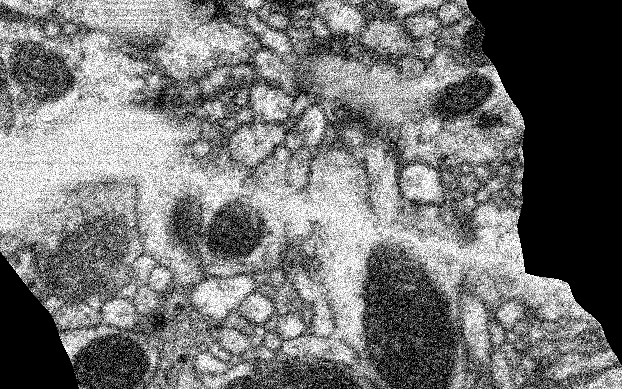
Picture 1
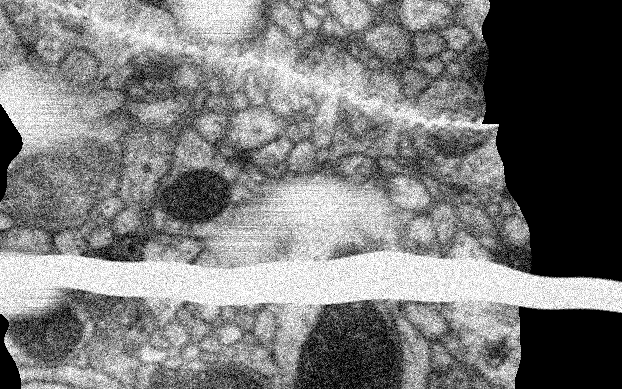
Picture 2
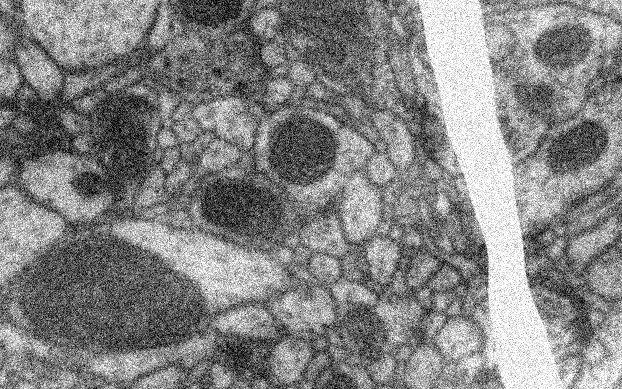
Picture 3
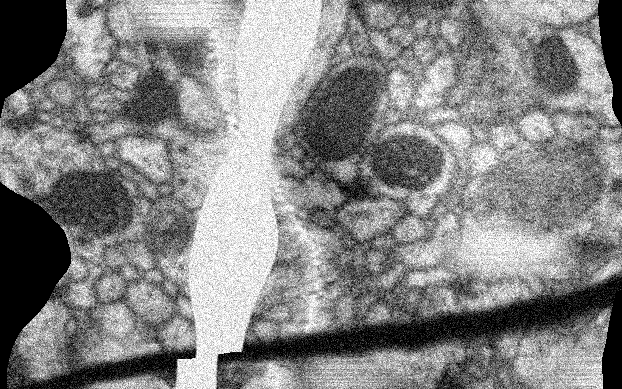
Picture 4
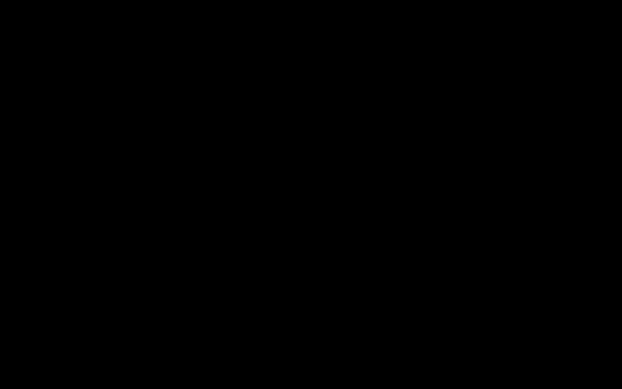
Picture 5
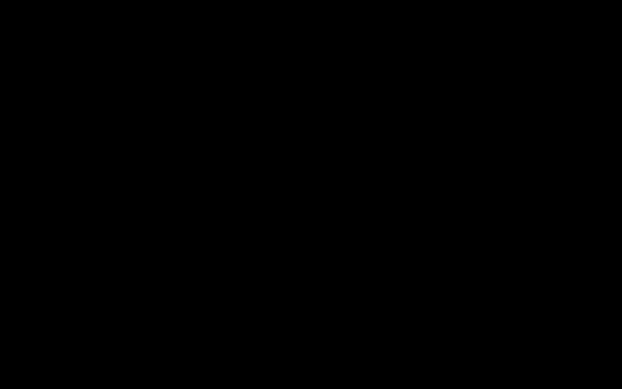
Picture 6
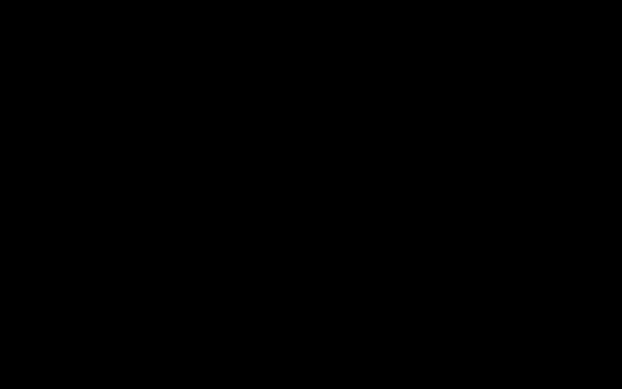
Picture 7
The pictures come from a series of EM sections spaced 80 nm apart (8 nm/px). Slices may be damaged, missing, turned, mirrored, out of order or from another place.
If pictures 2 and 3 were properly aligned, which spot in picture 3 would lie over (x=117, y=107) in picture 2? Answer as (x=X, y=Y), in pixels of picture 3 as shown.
(x=400, y=86)

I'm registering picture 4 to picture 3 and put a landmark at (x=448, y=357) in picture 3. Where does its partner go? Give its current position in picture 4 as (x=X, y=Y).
(x=157, y=328)

